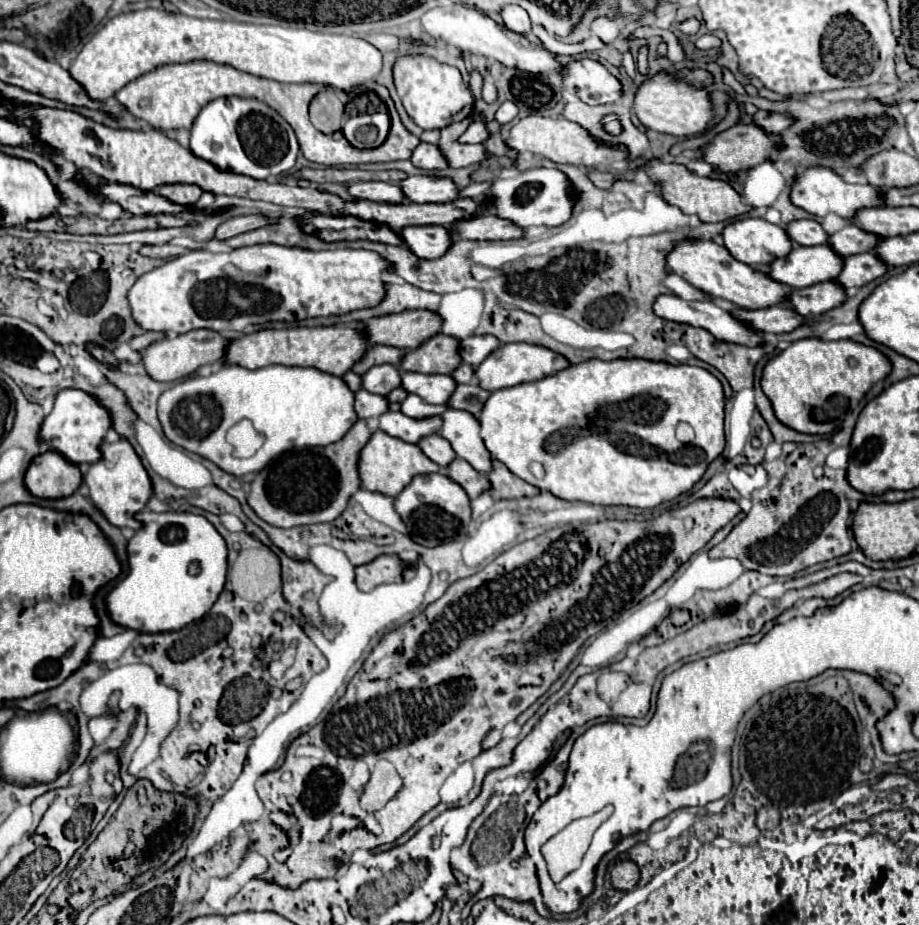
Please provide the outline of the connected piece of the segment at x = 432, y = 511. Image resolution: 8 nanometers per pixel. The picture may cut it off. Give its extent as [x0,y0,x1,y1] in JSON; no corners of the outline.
[395,474,471,548]

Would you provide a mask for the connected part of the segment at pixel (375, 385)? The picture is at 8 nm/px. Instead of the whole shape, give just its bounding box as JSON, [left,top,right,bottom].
[363,364,401,394]

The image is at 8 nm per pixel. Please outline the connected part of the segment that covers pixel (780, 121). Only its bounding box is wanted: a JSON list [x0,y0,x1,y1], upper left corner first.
[753,110,789,134]

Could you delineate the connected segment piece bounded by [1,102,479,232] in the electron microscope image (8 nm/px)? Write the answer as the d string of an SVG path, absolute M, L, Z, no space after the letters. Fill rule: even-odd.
M7 102L1 104L5 110L11 110L17 120L35 118L35 130L41 142L49 144L57 152L61 152L67 160L77 164L79 168L87 168L93 174L105 178L107 182L129 184L139 190L153 190L155 186L163 184L195 184L205 192L215 196L239 196L249 200L263 200L273 202L279 206L295 206L305 208L307 212L327 214L327 216L355 216L367 222L385 224L391 230L401 230L405 226L421 226L421 224L453 224L453 220L461 220L461 216L473 216L479 212L477 204L471 198L463 198L457 202L447 204L385 204L385 202L369 202L369 200L343 200L329 192L319 192L315 188L301 188L297 184L281 184L269 180L253 180L249 176L233 174L219 170L217 166L209 164L193 156L187 148L179 146L177 140L165 136L161 130L115 130L103 124L97 124L77 112L71 110L51 110L51 108L33 108L33 106L19 106L11 108Z

